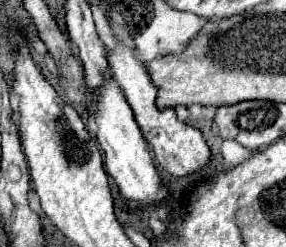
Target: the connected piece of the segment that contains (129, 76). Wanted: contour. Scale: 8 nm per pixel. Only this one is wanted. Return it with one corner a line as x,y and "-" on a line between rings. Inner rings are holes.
116,37
116,49
108,51
108,61
110,61
110,73
112,77
120,83
120,87
126,93
126,99
134,111
134,117
146,137
146,141
152,145
156,163
162,171
170,173
172,177
186,177
196,173
198,169
206,167
210,163
210,147
206,145
202,133
196,127
190,127
182,121
176,119
174,109
164,109
158,111
154,99
156,99
156,87
152,79
148,77
146,65
134,57
134,47
126,47
118,37

